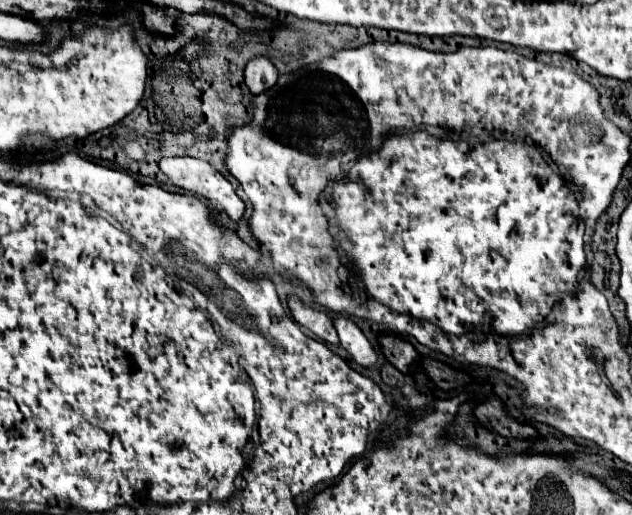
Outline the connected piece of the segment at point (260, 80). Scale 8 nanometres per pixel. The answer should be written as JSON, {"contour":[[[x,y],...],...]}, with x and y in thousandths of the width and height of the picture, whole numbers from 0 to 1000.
{"contour":[[[408,111],[408,115],[399,115],[389,126],[386,150],[389,150],[389,165],[392,165],[396,181],[408,184],[408,181],[415,181],[415,177],[421,177],[421,173],[437,165],[440,138],[437,138],[437,130],[430,126],[427,115]]]}

